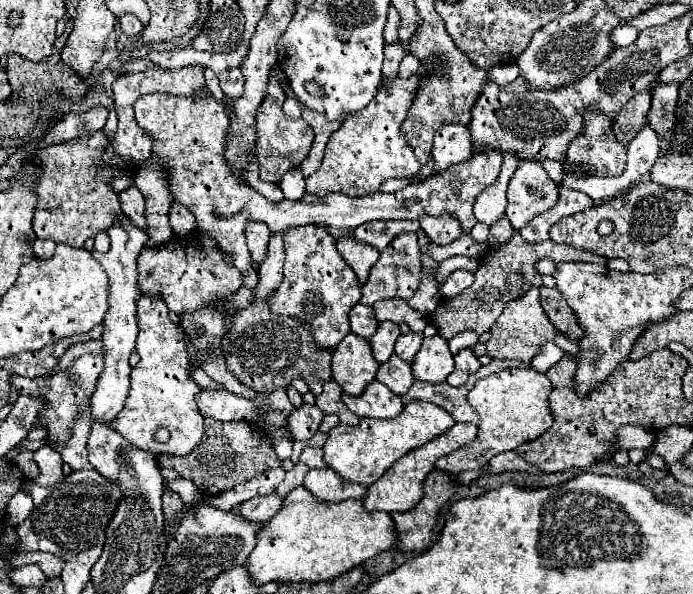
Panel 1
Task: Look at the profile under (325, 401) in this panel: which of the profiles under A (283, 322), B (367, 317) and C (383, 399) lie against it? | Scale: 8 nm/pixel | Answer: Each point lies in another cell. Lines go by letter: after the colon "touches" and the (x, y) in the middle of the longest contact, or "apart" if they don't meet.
A: touches (322, 387)
B: apart
C: touches (348, 407)

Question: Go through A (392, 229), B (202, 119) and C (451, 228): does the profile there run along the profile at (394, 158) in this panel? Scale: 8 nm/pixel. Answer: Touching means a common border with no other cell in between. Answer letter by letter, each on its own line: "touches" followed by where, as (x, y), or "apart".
A: apart
B: touches (341, 193)
C: apart

